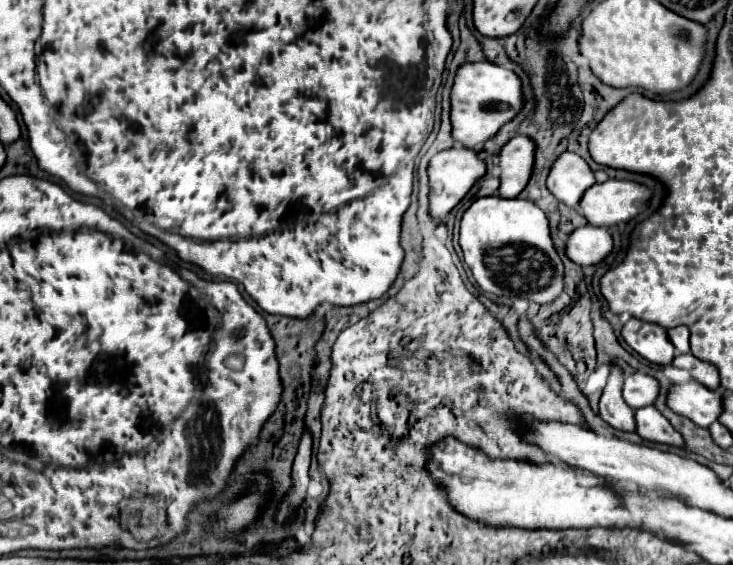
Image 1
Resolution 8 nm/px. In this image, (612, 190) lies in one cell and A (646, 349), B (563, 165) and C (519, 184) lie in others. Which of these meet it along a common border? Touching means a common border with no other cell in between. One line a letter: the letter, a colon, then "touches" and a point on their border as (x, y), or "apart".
A: apart
B: touches (583, 193)
C: apart

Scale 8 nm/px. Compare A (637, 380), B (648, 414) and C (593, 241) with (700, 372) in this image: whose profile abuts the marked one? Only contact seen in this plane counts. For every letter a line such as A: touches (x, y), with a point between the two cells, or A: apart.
A: apart
B: apart
C: apart

